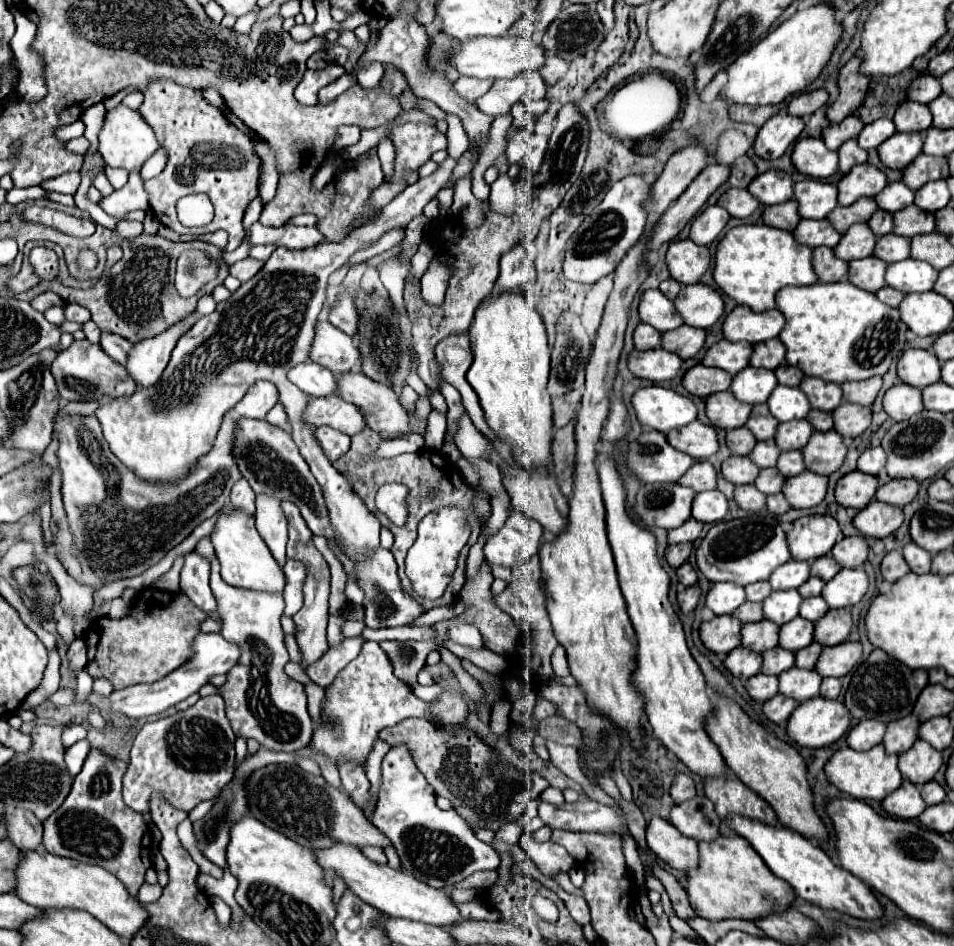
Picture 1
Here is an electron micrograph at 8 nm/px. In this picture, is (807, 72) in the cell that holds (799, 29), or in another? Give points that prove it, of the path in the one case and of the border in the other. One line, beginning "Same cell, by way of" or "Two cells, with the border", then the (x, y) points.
Same cell, by way of (807, 59)

